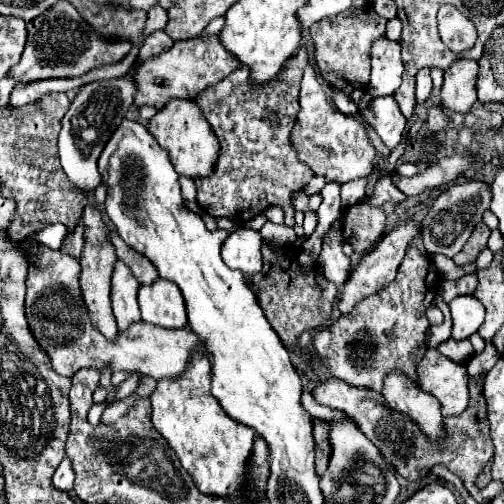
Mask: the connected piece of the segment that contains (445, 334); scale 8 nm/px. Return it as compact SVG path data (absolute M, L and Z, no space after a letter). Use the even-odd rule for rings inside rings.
M446 313L446 319L444 319L444 323L440 327L430 327L428 329L428 337L426 337L428 347L438 347L438 343L446 341L450 337L450 327L452 327L452 321L450 321L450 317Z

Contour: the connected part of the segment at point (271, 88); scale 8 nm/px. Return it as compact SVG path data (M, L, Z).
M300 49L298 55L288 59L286 67L282 69L280 79L272 77L266 83L252 83L248 67L238 67L234 73L230 73L220 83L216 83L196 95L196 103L200 105L204 117L208 119L208 123L212 125L212 129L220 141L220 157L216 161L212 175L194 179L196 189L198 189L198 205L202 207L204 213L208 213L216 219L226 217L230 221L244 223L244 221L250 221L256 215L264 213L268 207L280 205L286 213L286 225L294 227L292 195L302 191L308 185L308 181L314 177L314 171L306 163L298 161L298 153L290 143L296 113L300 109L300 105L298 105L300 79L302 79L306 65L308 65L306 51Z

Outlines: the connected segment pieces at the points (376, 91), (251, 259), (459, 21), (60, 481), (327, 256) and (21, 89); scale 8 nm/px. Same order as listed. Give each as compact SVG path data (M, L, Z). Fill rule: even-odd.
M380 37L372 43L372 75L368 93L374 97L392 95L402 83L402 49L398 41Z
M240 229L228 235L222 245L224 261L230 269L238 269L242 273L256 273L262 269L262 237L254 229Z
M452 5L440 7L438 29L440 29L442 41L454 53L462 53L462 51L472 49L472 45L476 43L476 37L478 37L474 23Z
M66 457L54 473L54 487L64 491L64 493L70 493L74 489L74 469L72 469L72 463Z
M334 233L332 237L328 237L328 241L324 241L322 245L322 253L318 257L318 265L322 275L336 283L338 287L342 287L352 271L352 261L350 257L346 257L342 253L342 235Z
M32 83L32 85L16 85L10 93L10 105L14 107L22 107L26 103L32 103L36 99L40 99L44 95L40 83Z

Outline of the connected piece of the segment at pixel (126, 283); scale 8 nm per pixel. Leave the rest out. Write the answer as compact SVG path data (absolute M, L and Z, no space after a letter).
M116 261L112 275L112 309L120 331L126 331L132 323L140 321L138 289L140 283L132 277L132 271L122 261Z

